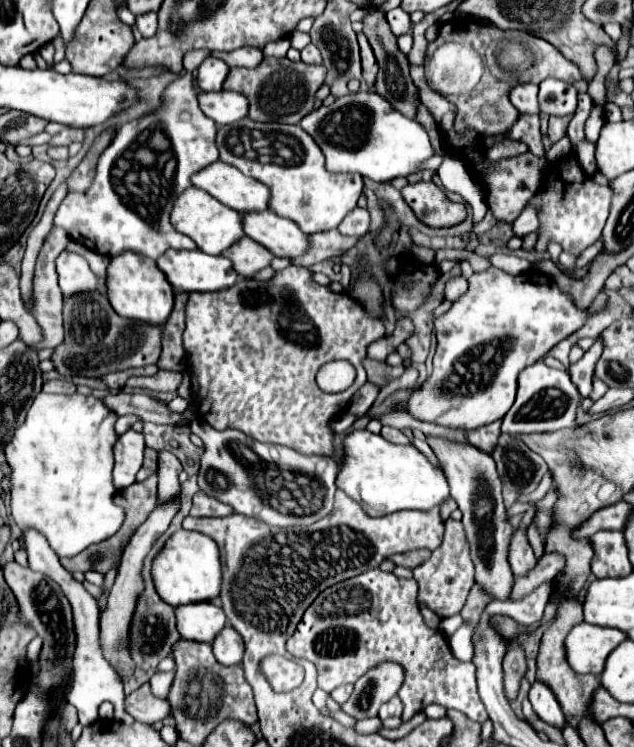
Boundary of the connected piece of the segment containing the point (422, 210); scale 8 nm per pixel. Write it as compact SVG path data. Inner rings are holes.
M416 182L402 188L402 196L414 214L432 228L452 226L466 218L464 204L456 204L444 196L434 182Z

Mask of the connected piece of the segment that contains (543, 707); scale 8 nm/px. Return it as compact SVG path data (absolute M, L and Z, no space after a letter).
M536 680L530 688L530 702L532 702L532 708L534 712L548 724L556 726L562 730L562 726L566 724L564 720L564 714L562 714L562 708L554 696L554 692L540 680Z

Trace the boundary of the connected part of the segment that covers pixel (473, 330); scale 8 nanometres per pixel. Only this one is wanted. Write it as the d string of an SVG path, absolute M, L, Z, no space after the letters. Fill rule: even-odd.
M490 266L486 272L472 274L468 282L470 288L466 296L456 300L444 316L434 320L438 340L434 354L434 372L424 382L424 386L410 396L408 402L408 412L414 418L464 430L472 430L502 418L514 404L518 374L526 366L546 356L550 348L554 348L560 340L576 332L584 324L588 312L578 310L572 300L562 294L556 284L546 278L546 274L538 270L528 270L512 276Z

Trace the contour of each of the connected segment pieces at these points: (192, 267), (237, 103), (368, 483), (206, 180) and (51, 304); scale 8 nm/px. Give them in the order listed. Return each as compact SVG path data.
M168 250L164 256L160 256L160 262L156 262L158 268L166 274L168 282L174 286L174 290L186 290L186 292L214 292L230 288L238 282L238 274L232 268L232 262L224 256L208 256L204 252L196 250Z
M204 92L198 96L200 110L218 126L232 124L248 116L248 98L238 92Z
M370 430L348 434L346 458L340 464L336 486L354 498L370 516L384 516L398 510L432 510L450 500L444 472L434 466L414 444L392 444Z
M222 160L200 170L192 176L196 188L206 190L224 206L238 210L240 214L262 212L268 208L270 192L256 178L244 176L238 168L224 164Z
M52 228L52 232L48 234L48 238L44 240L44 246L40 250L38 262L36 262L36 276L34 276L34 306L32 306L32 314L38 320L42 332L44 332L44 342L40 344L40 348L54 348L58 344L64 342L64 324L62 324L62 292L58 288L58 276L56 276L56 268L54 268L54 260L56 256L64 250L64 246L68 244L68 234L62 228Z

